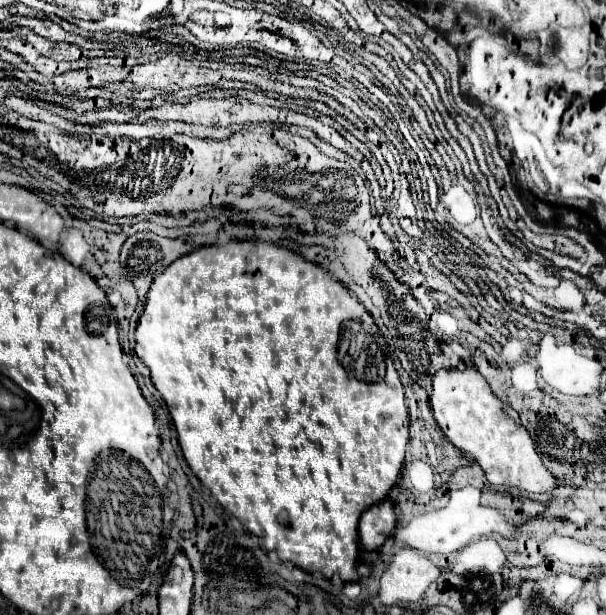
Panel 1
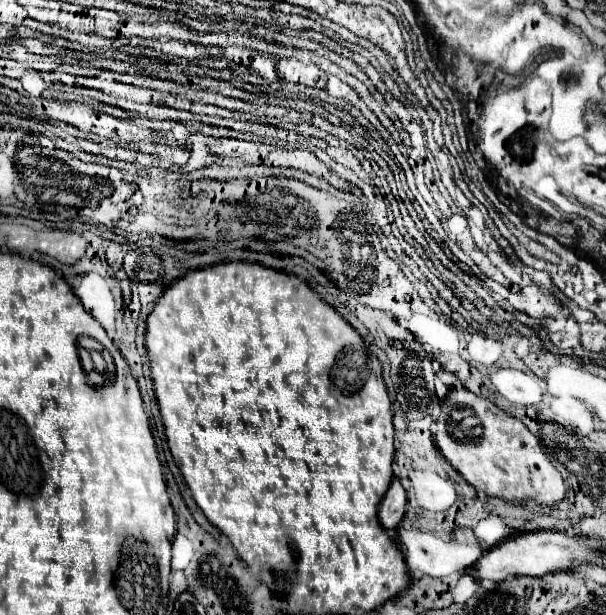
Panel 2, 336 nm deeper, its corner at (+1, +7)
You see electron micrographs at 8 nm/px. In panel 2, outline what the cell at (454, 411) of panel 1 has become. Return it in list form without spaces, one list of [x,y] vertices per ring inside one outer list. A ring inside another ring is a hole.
[[[464,386],[452,388],[440,406],[442,406],[442,410],[438,416],[438,430],[434,436],[436,446],[440,448],[442,456],[452,464],[452,468],[458,470],[460,476],[470,486],[484,492],[486,496],[496,496],[510,504],[526,504],[532,500],[542,506],[554,506],[558,502],[562,502],[562,498],[566,494],[566,486],[564,486],[560,472],[546,458],[536,436],[520,420],[504,414],[490,400],[472,394]]]

